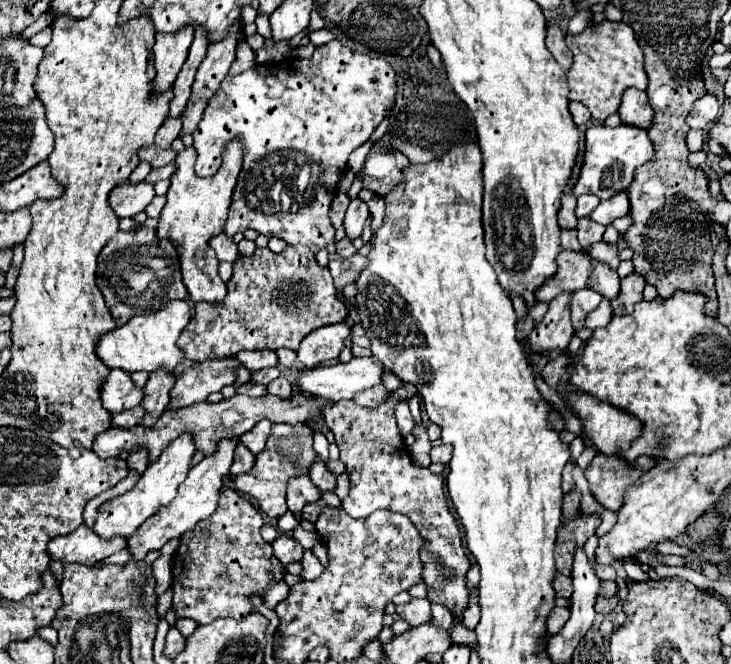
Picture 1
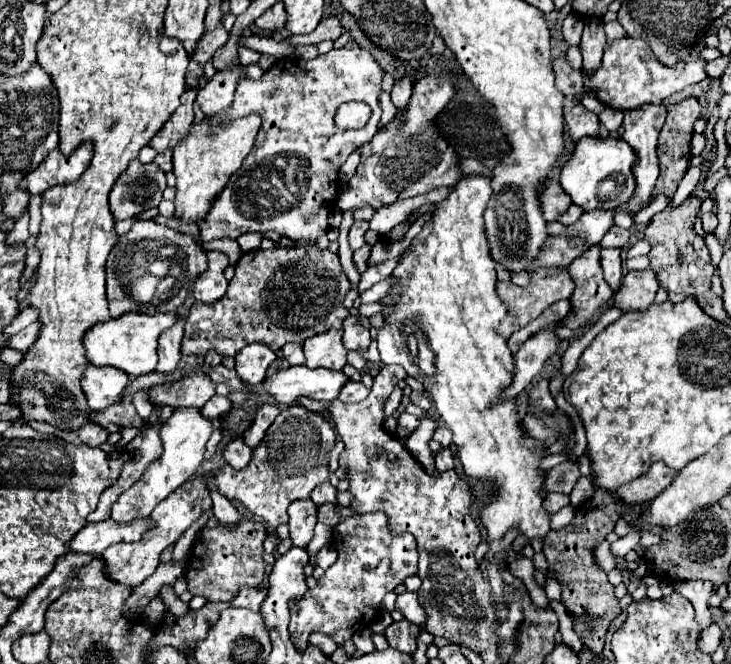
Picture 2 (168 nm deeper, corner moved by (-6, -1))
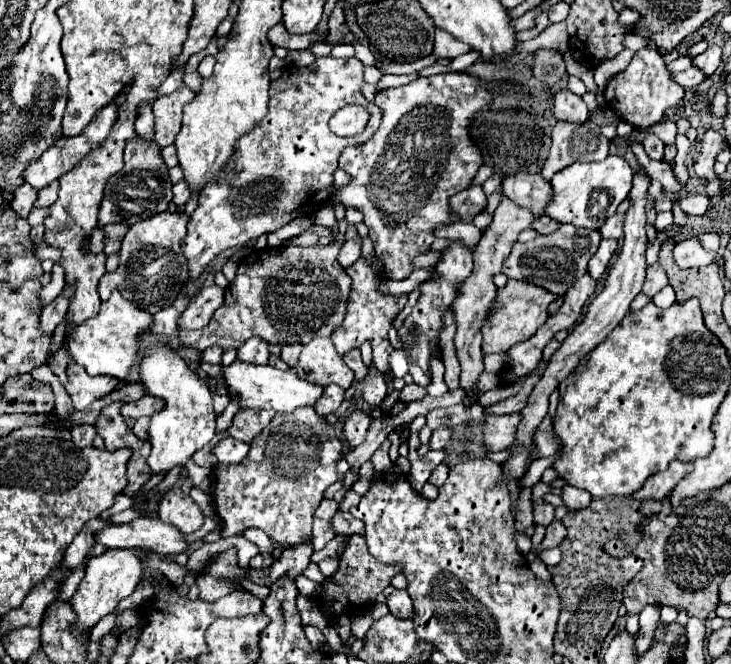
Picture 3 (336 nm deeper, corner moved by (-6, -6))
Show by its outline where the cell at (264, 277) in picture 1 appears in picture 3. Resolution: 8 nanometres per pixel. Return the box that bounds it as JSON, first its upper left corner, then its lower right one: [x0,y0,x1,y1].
[179,240,351,350]

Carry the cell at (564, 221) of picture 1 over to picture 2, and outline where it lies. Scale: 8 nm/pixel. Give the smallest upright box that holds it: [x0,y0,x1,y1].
[541,179,571,221]

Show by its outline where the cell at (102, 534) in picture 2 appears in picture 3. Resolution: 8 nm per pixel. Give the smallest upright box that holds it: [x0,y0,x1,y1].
[95,516,189,556]

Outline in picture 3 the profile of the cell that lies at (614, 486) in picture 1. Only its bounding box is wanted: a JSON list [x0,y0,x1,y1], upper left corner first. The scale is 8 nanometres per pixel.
[633,462,693,500]

